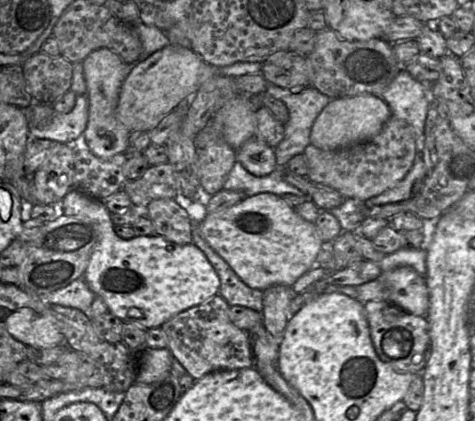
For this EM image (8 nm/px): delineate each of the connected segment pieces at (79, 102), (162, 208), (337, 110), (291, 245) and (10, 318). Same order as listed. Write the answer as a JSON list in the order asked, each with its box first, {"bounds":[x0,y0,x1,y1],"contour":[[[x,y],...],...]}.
[{"bounds":[30,95,89,143],"contour":[[[77,95],[71,112],[55,112],[45,126],[37,126],[30,121],[31,138],[50,139],[60,143],[73,143],[85,131],[89,117],[87,95]]]},{"bounds":[147,199,192,245],"contour":[[[175,199],[153,200],[147,208],[148,217],[154,224],[156,235],[179,245],[192,243],[189,215]]]},{"bounds":[310,94,392,150],"contour":[[[360,94],[332,99],[315,119],[310,143],[322,150],[337,150],[369,141],[392,115],[388,104],[379,95]]]},{"bounds":[201,193,323,291],"contour":[[[259,193],[245,197],[238,204],[217,213],[207,214],[201,222],[201,235],[249,287],[261,291],[273,285],[292,286],[301,276],[313,269],[323,242],[315,223],[300,217],[281,197]]]},{"bounds":[3,308,65,348],"contour":[[[20,308],[7,313],[3,319],[7,331],[16,340],[35,348],[53,348],[65,339],[52,318],[30,308]]]}]

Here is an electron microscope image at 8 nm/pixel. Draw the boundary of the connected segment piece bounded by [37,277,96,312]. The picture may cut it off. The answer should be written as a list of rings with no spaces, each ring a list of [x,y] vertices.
[[[79,277],[64,288],[37,295],[42,301],[86,312],[96,295],[90,289],[84,277]]]

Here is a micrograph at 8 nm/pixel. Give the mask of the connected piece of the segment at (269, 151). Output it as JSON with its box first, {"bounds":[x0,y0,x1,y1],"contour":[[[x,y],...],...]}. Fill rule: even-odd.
{"bounds":[236,137,277,177],"contour":[[[256,137],[250,138],[236,150],[236,161],[258,177],[267,176],[277,168],[274,148]]]}

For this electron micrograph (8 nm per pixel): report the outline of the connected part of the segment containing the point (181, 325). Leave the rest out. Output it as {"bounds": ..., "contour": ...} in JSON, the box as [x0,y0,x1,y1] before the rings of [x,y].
{"bounds":[160,294,254,380],"contour":[[[217,294],[203,304],[177,314],[160,327],[167,336],[167,348],[195,380],[219,370],[254,367],[248,334],[232,323],[229,308],[228,302]]]}

